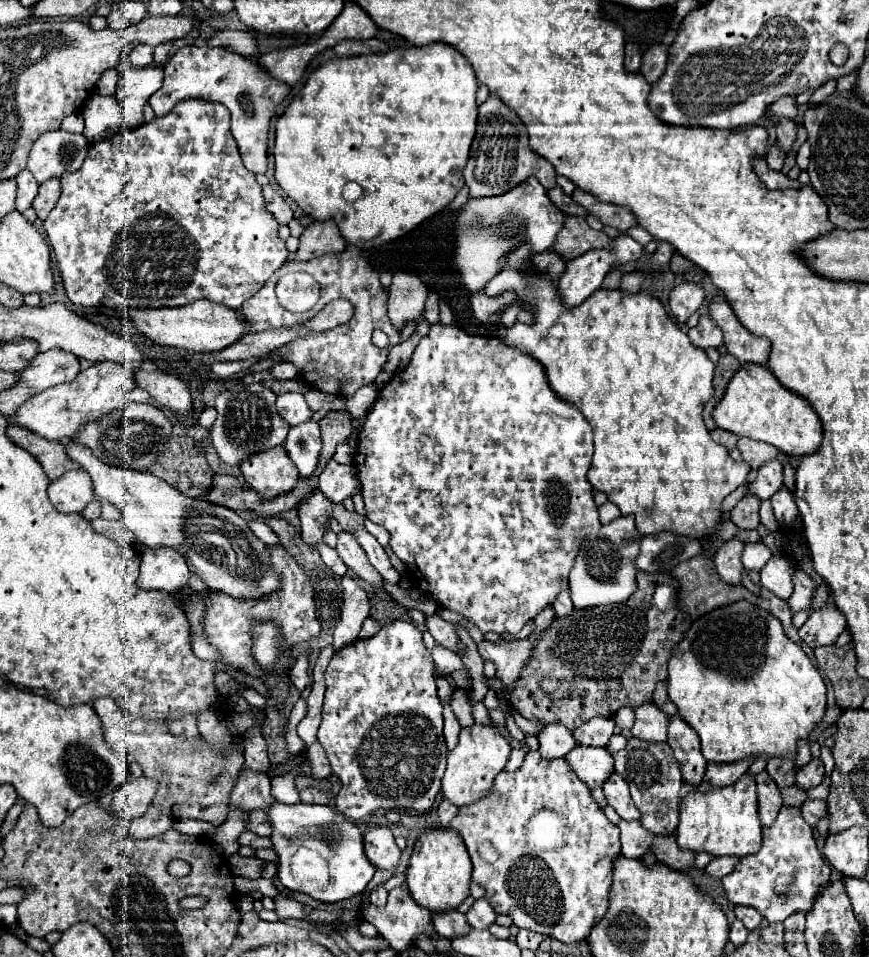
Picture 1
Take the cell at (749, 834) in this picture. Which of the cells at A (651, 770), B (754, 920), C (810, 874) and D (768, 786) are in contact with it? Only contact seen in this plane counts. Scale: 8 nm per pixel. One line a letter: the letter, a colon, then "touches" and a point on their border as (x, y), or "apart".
A: touches (678, 816)
B: apart
C: touches (758, 849)
D: touches (757, 801)

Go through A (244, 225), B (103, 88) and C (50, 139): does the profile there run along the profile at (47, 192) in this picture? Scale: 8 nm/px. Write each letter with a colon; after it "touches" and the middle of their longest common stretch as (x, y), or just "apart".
A: touches (56, 201)
B: apart
C: touches (49, 178)

